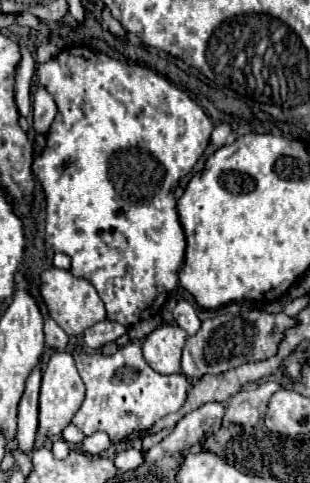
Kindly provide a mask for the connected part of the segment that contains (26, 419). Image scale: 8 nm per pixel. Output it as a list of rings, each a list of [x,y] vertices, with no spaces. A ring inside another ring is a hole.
[[[34,369],[26,381],[26,391],[18,405],[18,429],[16,429],[16,443],[18,449],[26,455],[32,453],[34,437],[38,429],[38,391],[40,391],[40,369]]]

